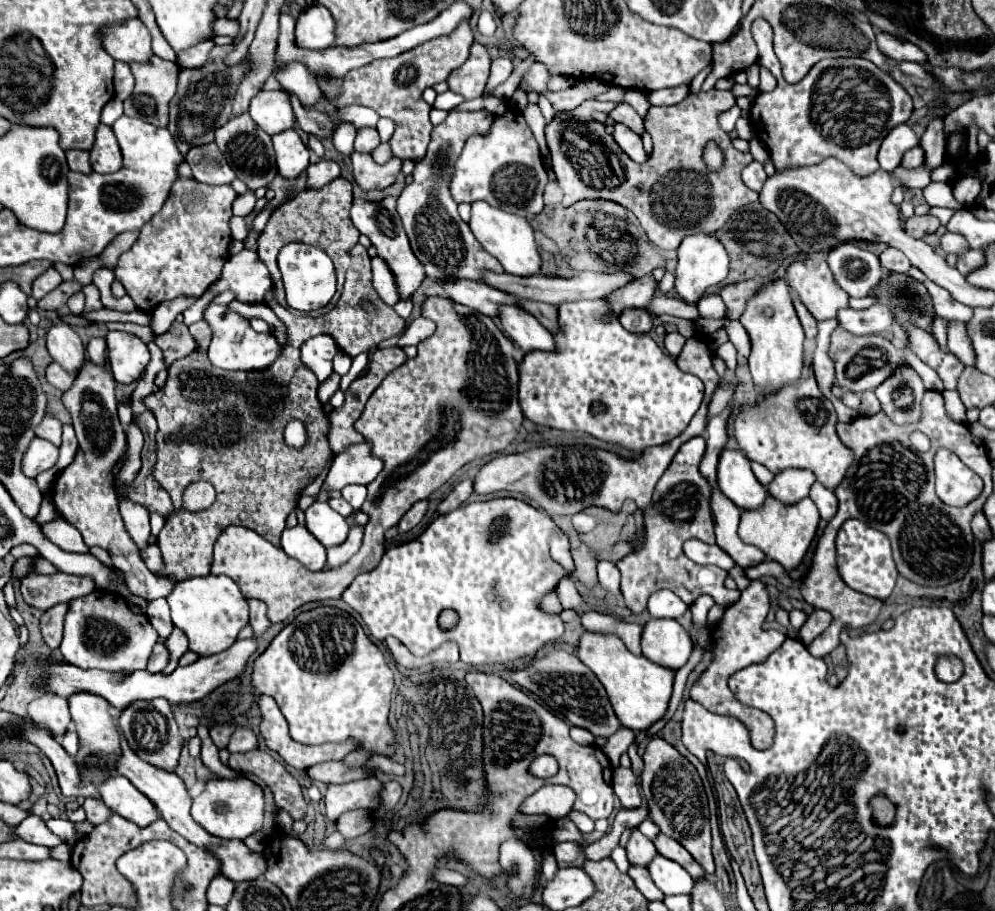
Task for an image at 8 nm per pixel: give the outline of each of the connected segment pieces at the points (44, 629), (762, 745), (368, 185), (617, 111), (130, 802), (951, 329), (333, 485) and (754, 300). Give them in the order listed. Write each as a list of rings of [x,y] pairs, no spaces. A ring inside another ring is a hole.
[[[59,603],[43,613],[41,617],[41,635],[49,649],[57,649],[63,639],[63,619],[67,613],[67,603]]]
[[[751,581],[749,587],[745,591],[741,591],[741,597],[735,605],[727,607],[721,621],[717,621],[717,625],[711,631],[711,639],[713,639],[713,659],[707,665],[707,669],[699,675],[699,679],[695,681],[693,689],[691,689],[691,697],[701,703],[703,707],[707,707],[711,713],[717,715],[731,715],[741,719],[741,723],[747,727],[751,743],[755,749],[767,749],[773,743],[773,719],[767,717],[767,713],[757,711],[753,707],[747,707],[743,703],[739,703],[735,699],[735,695],[731,693],[727,681],[735,671],[741,671],[747,665],[753,663],[761,663],[769,657],[769,653],[773,651],[773,643],[765,643],[765,635],[769,631],[763,631],[763,621],[769,613],[771,601],[769,601],[769,591],[767,585],[763,581]]]
[[[353,153],[353,177],[363,191],[381,191],[395,183],[403,161],[393,157],[385,165],[377,165],[369,153]]]
[[[619,103],[613,111],[611,111],[611,115],[609,115],[613,121],[617,121],[617,123],[623,123],[623,125],[627,125],[631,131],[635,131],[637,135],[643,135],[643,131],[645,131],[645,125],[643,125],[643,119],[637,115],[637,111],[631,107],[631,105],[627,105],[627,103]]]
[[[121,775],[103,781],[99,785],[99,793],[113,813],[121,815],[127,821],[133,821],[139,827],[147,827],[159,819],[155,805],[141,791],[135,791],[133,783]]]
[[[947,323],[947,337],[949,337],[949,351],[963,361],[963,365],[975,365],[975,351],[971,341],[967,339],[965,323]]]
[[[361,441],[357,445],[345,447],[335,455],[329,475],[319,491],[319,499],[327,501],[327,489],[343,489],[345,485],[371,483],[383,471],[383,461],[377,455],[371,455],[371,443]]]
[[[783,277],[767,281],[759,291],[747,301],[747,307],[741,315],[741,325],[747,329],[751,339],[751,355],[749,369],[755,385],[765,387],[771,385],[773,391],[793,385],[803,377],[803,327],[797,319],[789,285]]]

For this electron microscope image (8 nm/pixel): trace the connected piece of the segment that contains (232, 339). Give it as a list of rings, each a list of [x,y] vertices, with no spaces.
[[[211,305],[205,311],[205,321],[213,329],[213,341],[209,345],[209,359],[215,367],[227,369],[227,371],[241,371],[241,369],[263,369],[271,365],[271,361],[279,353],[279,343],[273,337],[273,333],[257,333],[249,325],[249,321],[231,311],[227,305]]]

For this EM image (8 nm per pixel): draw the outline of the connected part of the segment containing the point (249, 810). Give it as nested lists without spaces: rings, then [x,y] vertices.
[[[209,779],[205,791],[193,799],[191,815],[207,833],[219,839],[243,841],[263,827],[263,791],[249,779]]]

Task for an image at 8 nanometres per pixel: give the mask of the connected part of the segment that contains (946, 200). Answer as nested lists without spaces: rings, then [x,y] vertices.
[[[929,183],[925,189],[923,189],[923,195],[925,195],[925,201],[929,205],[937,205],[937,207],[951,207],[951,209],[961,209],[961,205],[953,199],[953,193],[951,193],[951,187],[949,183]]]

